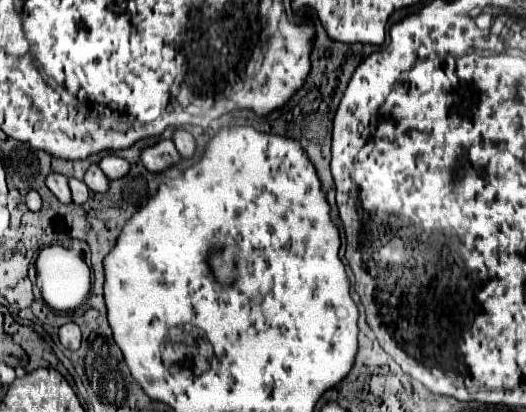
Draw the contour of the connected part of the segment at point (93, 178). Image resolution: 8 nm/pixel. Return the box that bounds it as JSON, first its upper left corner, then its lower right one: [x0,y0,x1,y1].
[84,165,110,193]

